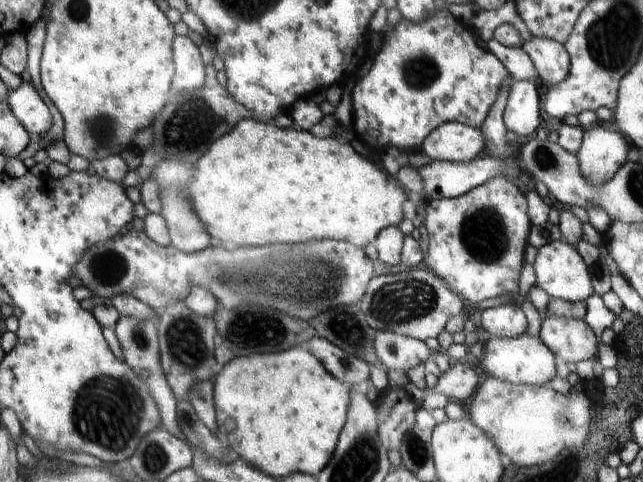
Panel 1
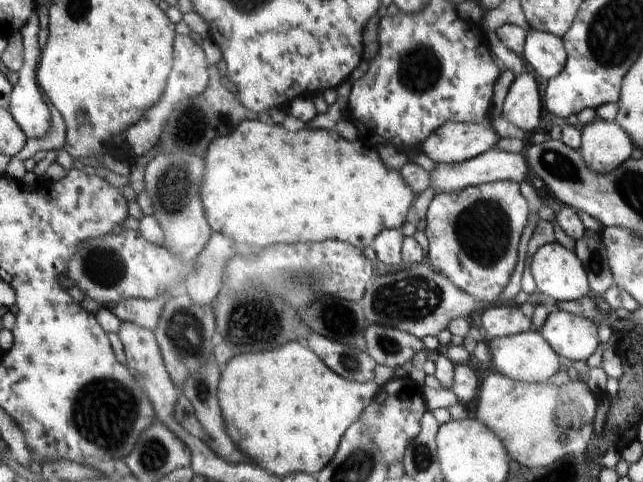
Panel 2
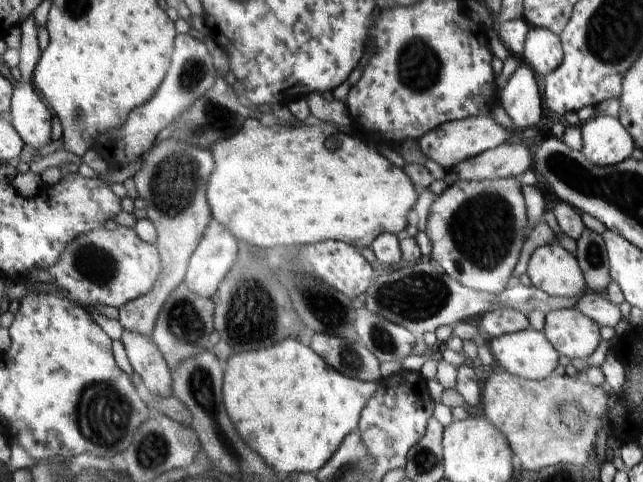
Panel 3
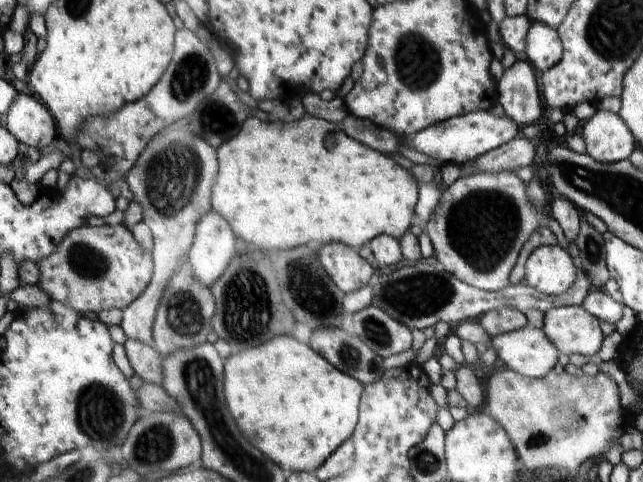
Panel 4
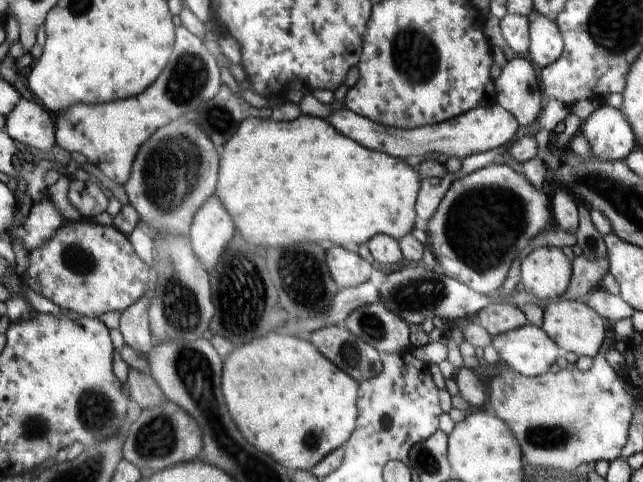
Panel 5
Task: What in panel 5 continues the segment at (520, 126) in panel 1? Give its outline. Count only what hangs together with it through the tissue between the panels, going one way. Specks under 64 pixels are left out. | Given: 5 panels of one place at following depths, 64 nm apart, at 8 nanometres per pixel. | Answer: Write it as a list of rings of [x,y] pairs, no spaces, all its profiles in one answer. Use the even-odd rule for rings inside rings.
[[[516,56],[501,67],[501,73],[496,79],[496,90],[499,93],[496,104],[510,112],[522,128],[527,128],[528,124],[532,124],[538,118],[542,110],[542,92],[540,92],[540,82],[536,78],[534,66],[526,58]]]

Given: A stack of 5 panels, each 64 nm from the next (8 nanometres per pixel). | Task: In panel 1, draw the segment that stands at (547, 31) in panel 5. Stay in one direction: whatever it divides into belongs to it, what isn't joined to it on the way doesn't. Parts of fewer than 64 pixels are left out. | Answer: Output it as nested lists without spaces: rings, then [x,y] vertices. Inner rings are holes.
[[[534,37],[522,48],[532,58],[533,65],[546,84],[554,87],[571,74],[571,57],[566,46],[550,39]]]

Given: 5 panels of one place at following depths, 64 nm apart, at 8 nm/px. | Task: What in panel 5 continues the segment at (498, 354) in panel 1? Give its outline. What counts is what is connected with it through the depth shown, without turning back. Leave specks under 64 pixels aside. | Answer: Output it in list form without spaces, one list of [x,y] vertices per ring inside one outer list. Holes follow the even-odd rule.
[[[523,326],[493,337],[491,345],[512,370],[528,377],[540,377],[564,354],[542,327]]]

